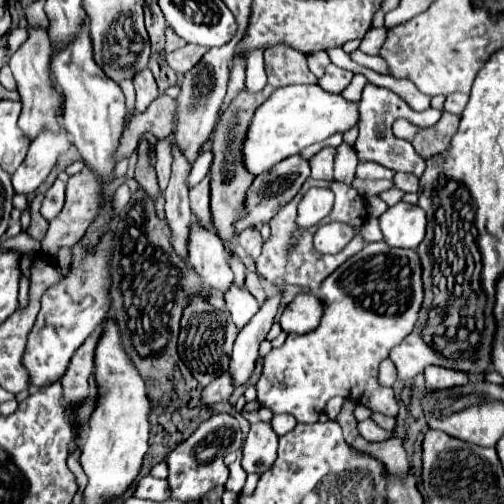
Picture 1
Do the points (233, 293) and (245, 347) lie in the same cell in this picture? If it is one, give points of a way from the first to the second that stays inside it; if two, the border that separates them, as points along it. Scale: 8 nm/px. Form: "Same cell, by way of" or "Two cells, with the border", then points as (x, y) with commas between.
Two cells, with the border (240, 329), (242, 329), (256, 315), (256, 312), (258, 312), (258, 310), (260, 309), (261, 303)

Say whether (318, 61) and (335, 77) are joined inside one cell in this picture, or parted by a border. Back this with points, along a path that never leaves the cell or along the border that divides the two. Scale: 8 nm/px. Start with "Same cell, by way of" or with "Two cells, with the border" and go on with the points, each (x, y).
Two cells, with the border (318, 79), (322, 78), (322, 76), (325, 74), (325, 69), (331, 63)

